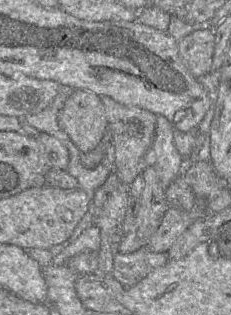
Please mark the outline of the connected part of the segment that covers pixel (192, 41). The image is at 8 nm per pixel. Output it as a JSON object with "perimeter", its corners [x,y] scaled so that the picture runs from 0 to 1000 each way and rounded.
{"perimeter":[[[905,83],[853,86],[771,133],[775,171],[844,248],[913,229],[926,146],[926,95]]]}

